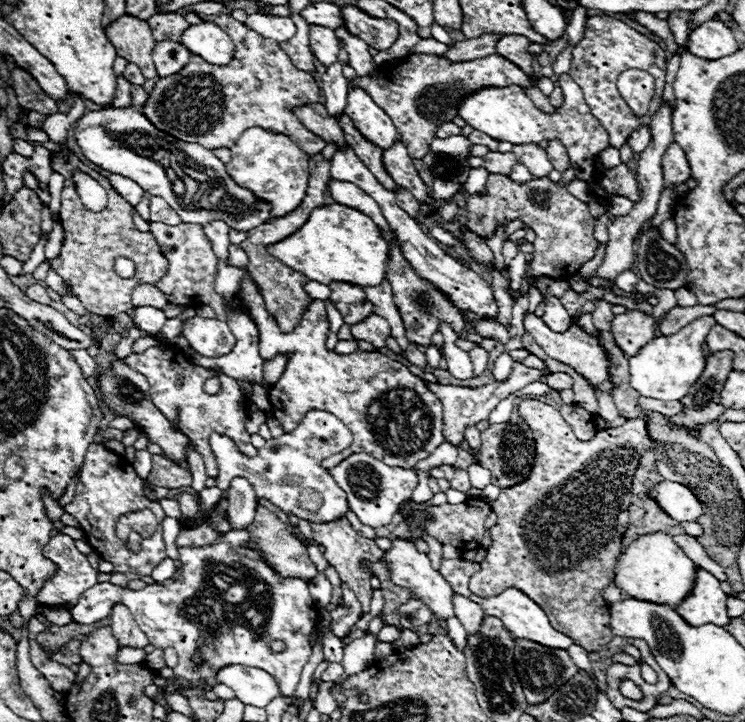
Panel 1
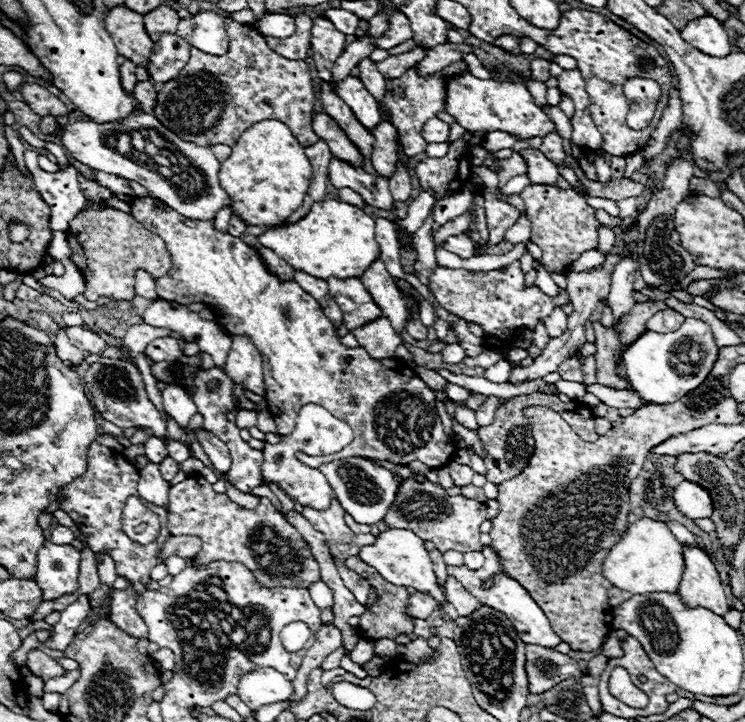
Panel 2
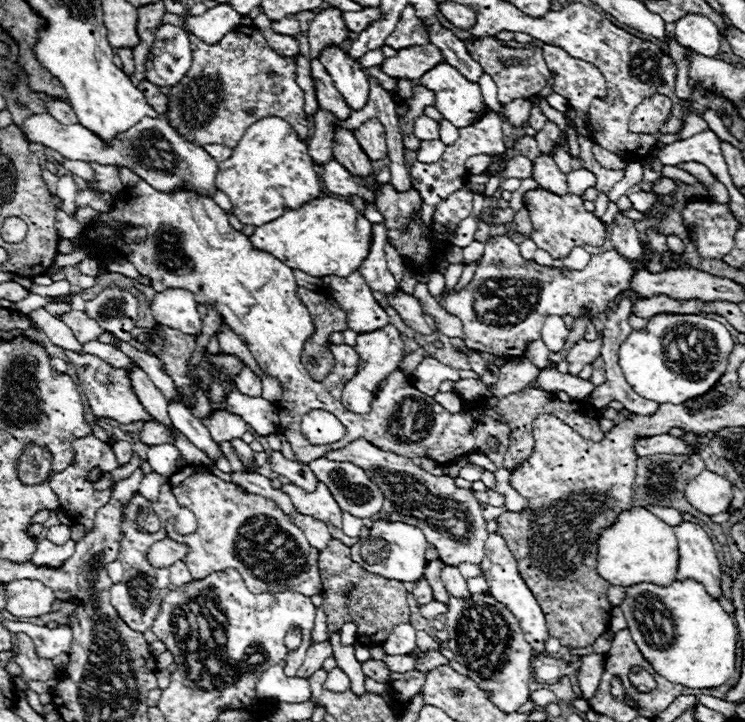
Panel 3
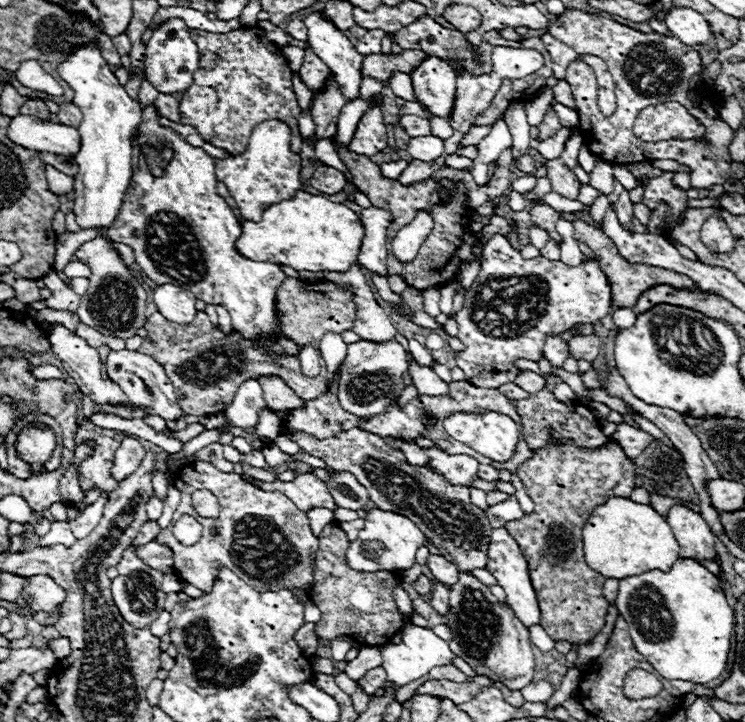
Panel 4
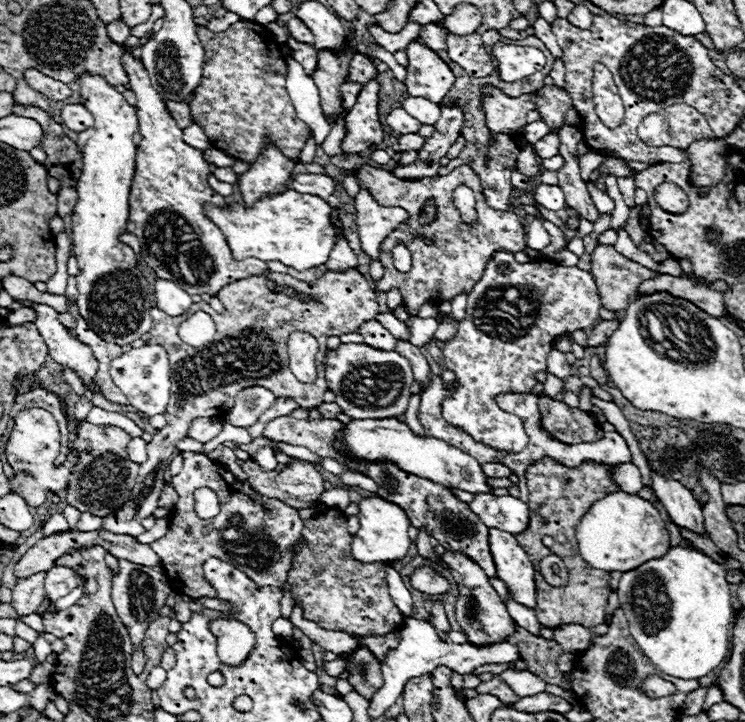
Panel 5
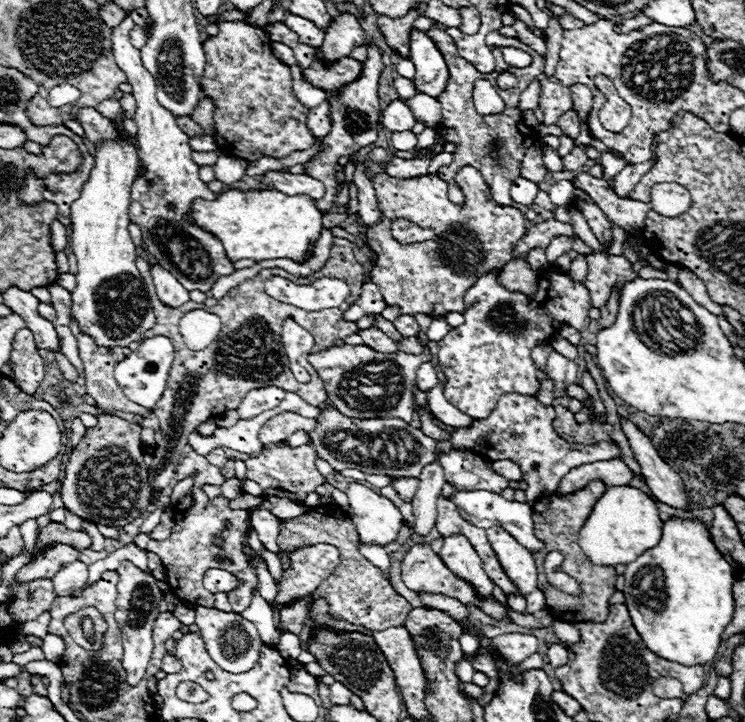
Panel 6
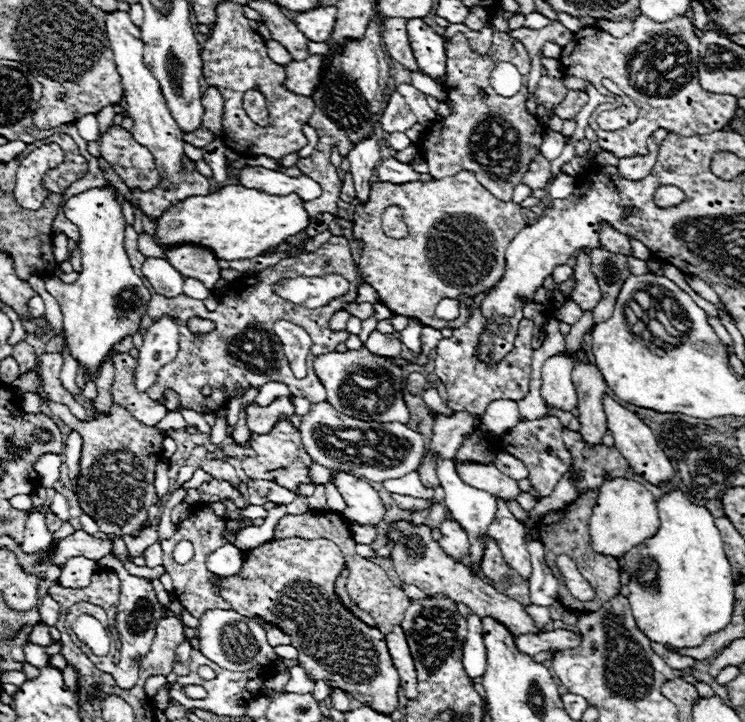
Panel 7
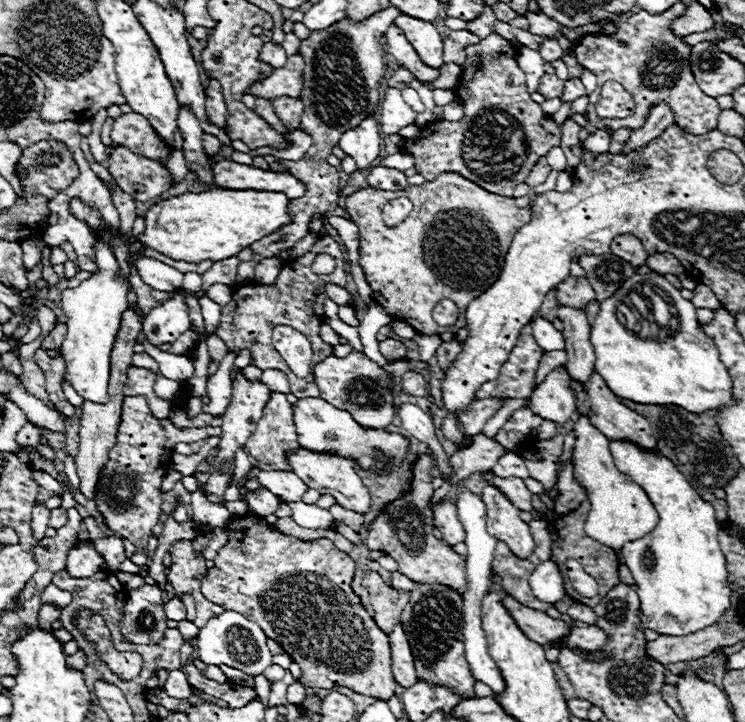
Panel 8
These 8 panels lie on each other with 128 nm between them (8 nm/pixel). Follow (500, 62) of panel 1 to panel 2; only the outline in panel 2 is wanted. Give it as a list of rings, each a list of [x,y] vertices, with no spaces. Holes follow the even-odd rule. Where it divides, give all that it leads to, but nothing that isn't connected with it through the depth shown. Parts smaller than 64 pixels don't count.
[[[456,62],[456,64],[444,68],[438,74],[432,74],[432,76],[418,76],[414,68],[408,68],[408,72],[404,72],[404,76],[400,76],[400,80],[388,80],[386,82],[386,96],[384,96],[382,104],[392,114],[392,122],[400,132],[406,156],[416,156],[416,154],[424,152],[426,140],[422,138],[422,126],[426,120],[434,118],[438,112],[444,110],[444,94],[446,94],[444,76],[452,76],[456,72],[466,72],[466,64]],[[528,80],[528,92],[532,94],[532,100],[534,100],[536,106],[548,108],[548,102],[546,102],[546,84],[544,82]]]

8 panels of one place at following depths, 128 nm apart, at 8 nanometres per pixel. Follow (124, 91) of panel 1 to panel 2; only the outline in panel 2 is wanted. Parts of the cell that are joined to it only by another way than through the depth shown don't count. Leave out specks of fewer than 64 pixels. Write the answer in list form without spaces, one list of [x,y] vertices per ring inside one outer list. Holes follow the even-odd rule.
[[[128,58],[124,60],[124,64],[120,64],[120,78],[122,78],[122,84],[124,84],[126,92],[134,92],[134,84],[138,82],[134,70],[136,70],[136,64]]]

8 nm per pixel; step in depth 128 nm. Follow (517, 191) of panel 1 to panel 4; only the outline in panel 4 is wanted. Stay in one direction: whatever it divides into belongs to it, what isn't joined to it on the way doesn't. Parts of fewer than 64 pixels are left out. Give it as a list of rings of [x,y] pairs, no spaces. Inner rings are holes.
[[[534,200],[534,206],[530,208],[530,214],[532,214],[532,222],[538,224],[540,228],[544,228],[552,240],[556,240],[558,244],[562,244],[562,238],[560,234],[556,232],[556,220],[560,218],[558,212],[554,212],[552,208],[548,208],[546,204],[542,204],[540,200]],[[564,214],[562,216],[564,220],[570,220],[576,228],[574,232],[574,238],[578,242],[584,242],[586,246],[590,246],[590,250],[594,252],[594,256],[598,258],[598,264],[602,268],[602,272],[606,272],[606,278],[610,282],[610,288],[612,288],[612,304],[616,308],[632,308],[638,300],[638,296],[654,286],[654,284],[670,284],[674,288],[696,288],[696,284],[692,280],[688,280],[688,276],[680,276],[672,270],[664,270],[664,268],[654,268],[654,266],[648,266],[648,264],[630,264],[628,260],[624,260],[620,254],[618,254],[618,248],[614,246],[614,242],[596,226],[588,226],[586,222],[578,220],[574,214]]]

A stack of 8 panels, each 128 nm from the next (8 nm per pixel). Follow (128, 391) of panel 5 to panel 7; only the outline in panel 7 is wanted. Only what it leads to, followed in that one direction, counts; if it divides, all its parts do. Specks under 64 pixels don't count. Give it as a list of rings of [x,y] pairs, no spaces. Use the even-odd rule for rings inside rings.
[[[160,316],[148,330],[144,330],[144,344],[138,356],[136,368],[136,388],[146,392],[148,386],[156,382],[156,372],[176,358],[178,352],[178,332],[180,320],[170,316]]]

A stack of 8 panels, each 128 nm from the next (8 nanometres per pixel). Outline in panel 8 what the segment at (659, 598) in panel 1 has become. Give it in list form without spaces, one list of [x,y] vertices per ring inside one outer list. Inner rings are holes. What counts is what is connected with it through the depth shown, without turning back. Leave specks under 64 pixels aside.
[[[557,308],[557,317],[564,322],[564,340],[566,340],[566,370],[572,378],[576,380],[588,380],[588,376],[592,374],[594,370],[594,348],[590,344],[590,322],[588,322],[588,316],[584,310],[578,310],[578,308]],[[578,418],[574,424],[574,478],[586,490],[586,498],[590,500],[590,514],[586,518],[586,534],[596,542],[620,550],[626,542],[638,540],[652,532],[658,524],[658,512],[654,510],[646,492],[632,482],[630,476],[616,470],[610,450],[608,438],[598,432],[586,418]]]

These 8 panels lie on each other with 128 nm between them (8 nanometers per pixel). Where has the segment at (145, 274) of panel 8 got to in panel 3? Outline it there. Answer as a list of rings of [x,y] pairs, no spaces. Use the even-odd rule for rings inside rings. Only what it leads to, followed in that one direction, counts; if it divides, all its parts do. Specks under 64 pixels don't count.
[[[168,288],[158,292],[152,300],[154,320],[162,326],[176,328],[184,334],[200,334],[202,320],[196,310],[196,300],[192,292],[182,288]]]

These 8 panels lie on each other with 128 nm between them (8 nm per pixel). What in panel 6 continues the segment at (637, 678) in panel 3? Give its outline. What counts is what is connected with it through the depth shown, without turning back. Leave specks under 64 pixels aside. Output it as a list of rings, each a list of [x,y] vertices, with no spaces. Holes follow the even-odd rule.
[[[672,678],[656,680],[654,694],[665,699],[682,698],[682,684],[680,684],[680,680],[672,680]]]

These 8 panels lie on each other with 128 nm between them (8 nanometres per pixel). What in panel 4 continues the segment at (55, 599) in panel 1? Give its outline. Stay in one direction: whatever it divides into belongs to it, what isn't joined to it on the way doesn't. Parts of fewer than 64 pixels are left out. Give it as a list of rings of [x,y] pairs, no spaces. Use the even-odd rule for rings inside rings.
[[[52,522],[52,528],[48,534],[40,536],[40,546],[52,546],[52,544],[74,544],[76,538],[70,532],[70,522]]]

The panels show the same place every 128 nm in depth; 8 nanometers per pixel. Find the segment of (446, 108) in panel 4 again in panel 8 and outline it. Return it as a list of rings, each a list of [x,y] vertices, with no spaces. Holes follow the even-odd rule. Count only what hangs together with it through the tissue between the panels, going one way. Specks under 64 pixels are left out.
[[[400,14],[394,20],[394,26],[398,26],[408,42],[416,48],[418,56],[432,68],[440,68],[442,62],[442,36],[438,34],[436,26],[432,22],[424,22],[406,14]]]

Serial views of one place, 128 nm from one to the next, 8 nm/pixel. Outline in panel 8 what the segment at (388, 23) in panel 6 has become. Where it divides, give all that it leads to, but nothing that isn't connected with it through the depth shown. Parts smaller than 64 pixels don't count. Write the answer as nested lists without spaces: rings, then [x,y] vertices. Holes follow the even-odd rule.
[[[390,26],[386,32],[386,44],[388,44],[388,52],[406,68],[410,70],[416,78],[420,78],[422,82],[432,82],[440,76],[440,68],[430,68],[426,66],[420,56],[416,54],[416,50],[412,48],[412,44],[406,40],[404,32],[400,32],[400,28]]]

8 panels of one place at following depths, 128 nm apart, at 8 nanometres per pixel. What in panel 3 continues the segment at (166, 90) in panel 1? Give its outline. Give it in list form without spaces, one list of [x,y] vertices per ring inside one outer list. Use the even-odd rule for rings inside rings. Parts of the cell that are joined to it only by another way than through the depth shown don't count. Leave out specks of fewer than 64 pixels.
[[[238,26],[228,36],[224,36],[218,44],[204,44],[198,36],[188,34],[192,42],[192,68],[188,70],[188,76],[176,84],[176,88],[168,90],[168,112],[164,114],[166,120],[178,128],[178,132],[198,146],[204,144],[224,144],[228,148],[236,148],[236,144],[242,140],[246,128],[260,118],[266,116],[278,116],[284,118],[288,124],[292,124],[294,132],[298,134],[298,140],[306,140],[308,136],[308,118],[304,114],[304,92],[296,84],[296,64],[292,58],[280,56],[274,52],[264,36],[254,26]]]

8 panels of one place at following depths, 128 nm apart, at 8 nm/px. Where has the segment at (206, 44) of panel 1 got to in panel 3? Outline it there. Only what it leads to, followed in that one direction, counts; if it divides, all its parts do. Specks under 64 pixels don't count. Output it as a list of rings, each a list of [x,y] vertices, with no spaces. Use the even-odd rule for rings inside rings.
[[[224,2],[224,4],[218,4],[218,6],[210,8],[202,16],[190,16],[186,22],[178,14],[168,12],[168,14],[164,14],[160,24],[180,24],[180,28],[184,28],[186,32],[196,34],[206,44],[214,44],[226,32],[234,30],[238,26],[238,22],[240,22],[240,14],[228,2]]]

